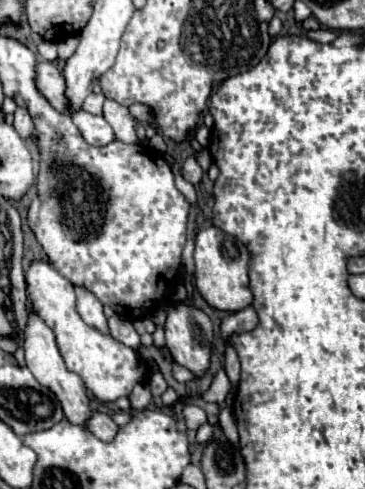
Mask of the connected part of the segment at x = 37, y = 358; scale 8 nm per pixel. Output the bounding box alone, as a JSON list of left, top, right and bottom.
[24,313,94,427]

